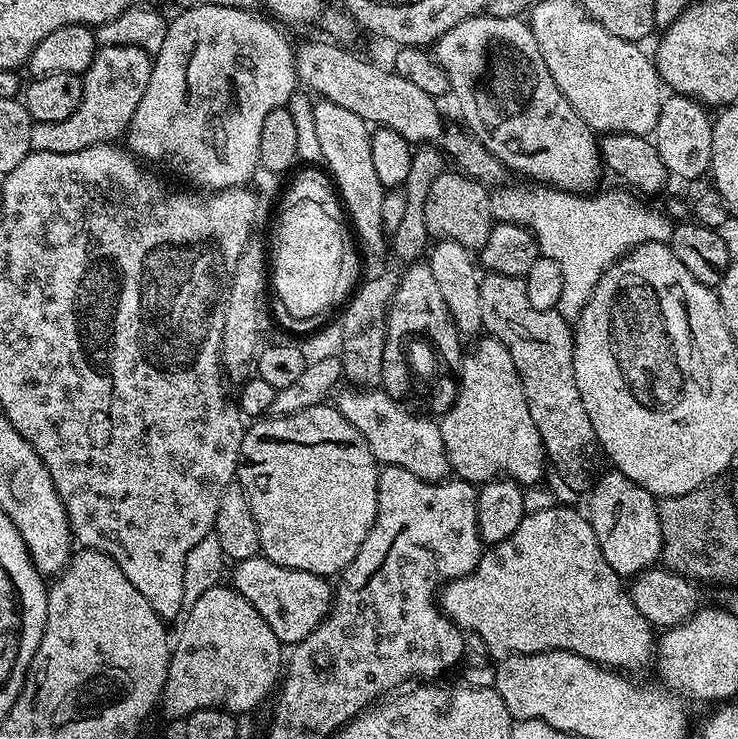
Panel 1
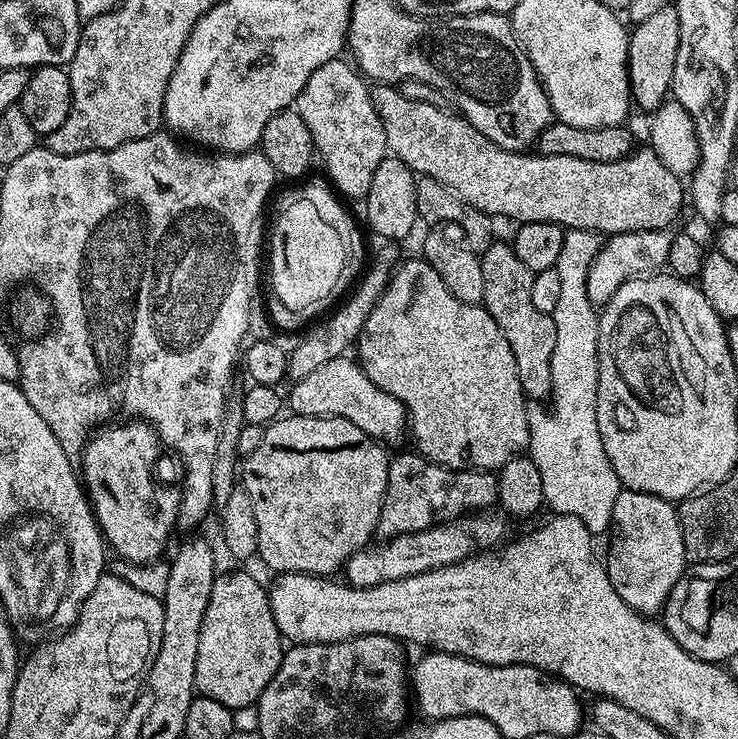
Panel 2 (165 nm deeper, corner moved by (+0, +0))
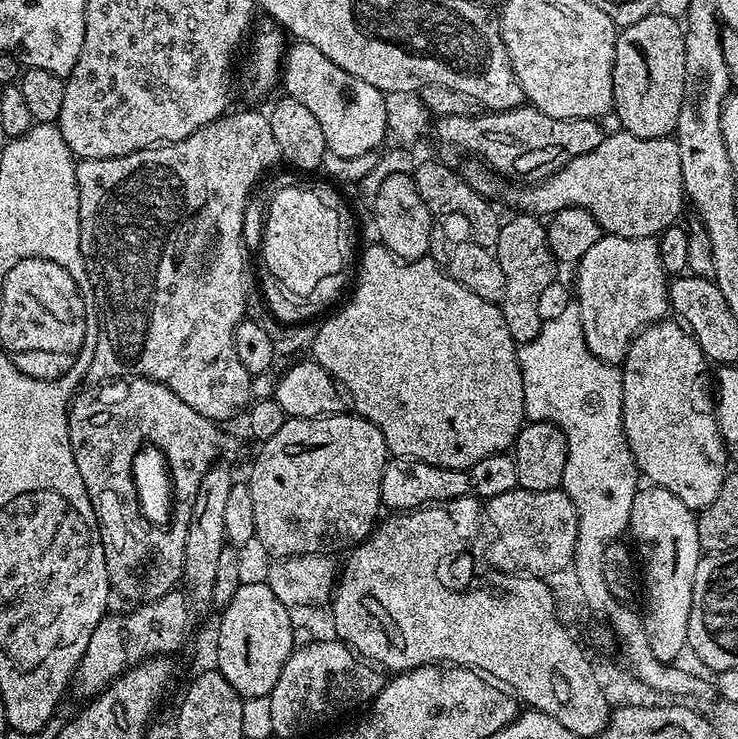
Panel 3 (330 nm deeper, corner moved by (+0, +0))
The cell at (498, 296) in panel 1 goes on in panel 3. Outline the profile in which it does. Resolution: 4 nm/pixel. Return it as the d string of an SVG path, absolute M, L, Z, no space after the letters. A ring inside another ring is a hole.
M512 214L500 225L498 242L494 249L498 262L502 266L502 274L506 274L506 290L500 304L502 314L506 318L506 330L510 330L510 338L517 345L538 338L541 318L538 314L538 301L542 290L557 279L558 269L556 255L548 245L548 229L545 221L539 216Z

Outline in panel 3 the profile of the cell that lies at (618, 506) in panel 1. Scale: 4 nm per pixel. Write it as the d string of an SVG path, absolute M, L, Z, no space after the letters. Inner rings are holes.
M655 486L641 487L634 498L634 506L630 506L628 532L632 536L631 543L642 569L642 623L652 656L658 658L661 664L679 661L679 656L688 648L694 574L702 558L696 518L697 513L688 508L682 498L674 498L670 490Z

